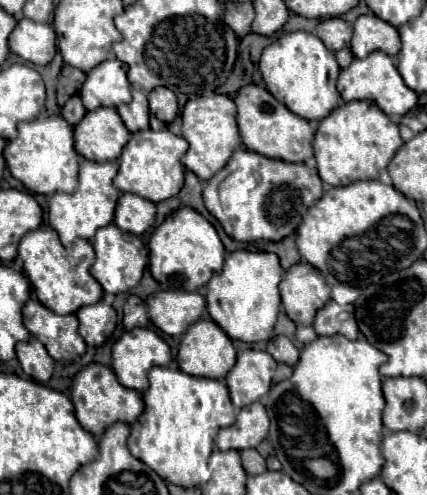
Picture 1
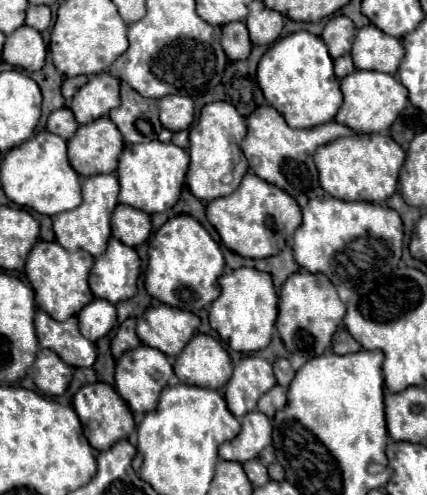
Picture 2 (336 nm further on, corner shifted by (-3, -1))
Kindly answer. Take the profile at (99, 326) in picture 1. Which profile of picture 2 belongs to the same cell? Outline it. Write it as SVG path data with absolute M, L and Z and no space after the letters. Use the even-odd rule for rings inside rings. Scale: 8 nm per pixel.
M94 299L78 313L78 323L84 337L88 337L90 341L98 341L116 325L116 307L110 301Z

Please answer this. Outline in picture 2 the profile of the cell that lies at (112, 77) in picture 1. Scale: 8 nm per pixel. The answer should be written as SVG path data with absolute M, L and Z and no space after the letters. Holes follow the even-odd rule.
M98 73L90 77L90 81L78 89L72 99L72 113L76 121L90 123L98 117L110 113L110 109L120 105L120 79L108 73Z

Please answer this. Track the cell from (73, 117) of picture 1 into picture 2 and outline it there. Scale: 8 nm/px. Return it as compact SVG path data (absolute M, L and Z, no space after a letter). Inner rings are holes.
M62 107L48 117L48 131L64 139L70 139L76 133L76 129L78 129L78 123L74 119L74 113L68 107Z

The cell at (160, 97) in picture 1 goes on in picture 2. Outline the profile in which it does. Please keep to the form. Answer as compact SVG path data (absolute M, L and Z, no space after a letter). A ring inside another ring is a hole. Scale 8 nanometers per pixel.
M166 95L158 99L158 111L162 125L170 131L188 129L194 119L194 103L184 95Z

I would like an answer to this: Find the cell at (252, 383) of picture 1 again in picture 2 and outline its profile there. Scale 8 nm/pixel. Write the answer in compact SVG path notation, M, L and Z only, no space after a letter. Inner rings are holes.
M246 355L234 367L232 377L224 389L228 409L236 417L250 413L252 409L256 409L260 395L264 395L268 389L272 389L272 385L276 385L272 365L262 357Z

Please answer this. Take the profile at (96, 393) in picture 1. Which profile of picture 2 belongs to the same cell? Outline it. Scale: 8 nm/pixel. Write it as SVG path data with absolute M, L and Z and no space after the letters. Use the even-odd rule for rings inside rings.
M98 381L98 383L84 385L74 395L72 405L74 405L74 409L80 417L80 423L82 423L82 429L84 429L84 435L86 435L88 443L98 451L104 451L104 449L108 449L108 445L120 441L120 439L126 439L136 429L136 421L134 421L134 415L130 411L128 403L108 383Z

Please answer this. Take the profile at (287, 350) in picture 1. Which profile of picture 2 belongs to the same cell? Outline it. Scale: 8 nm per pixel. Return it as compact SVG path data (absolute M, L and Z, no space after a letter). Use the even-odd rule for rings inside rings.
M280 357L280 359L274 361L274 373L276 373L278 383L284 385L284 387L288 387L292 377L294 377L294 369L292 369L292 365L290 365L290 361L286 357Z

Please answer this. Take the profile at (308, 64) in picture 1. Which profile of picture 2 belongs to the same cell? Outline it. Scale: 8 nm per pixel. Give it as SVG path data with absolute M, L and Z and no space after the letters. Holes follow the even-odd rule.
M296 31L278 39L258 63L258 85L266 101L294 129L308 129L334 119L342 105L342 91L334 75L332 57L324 41L308 31Z

